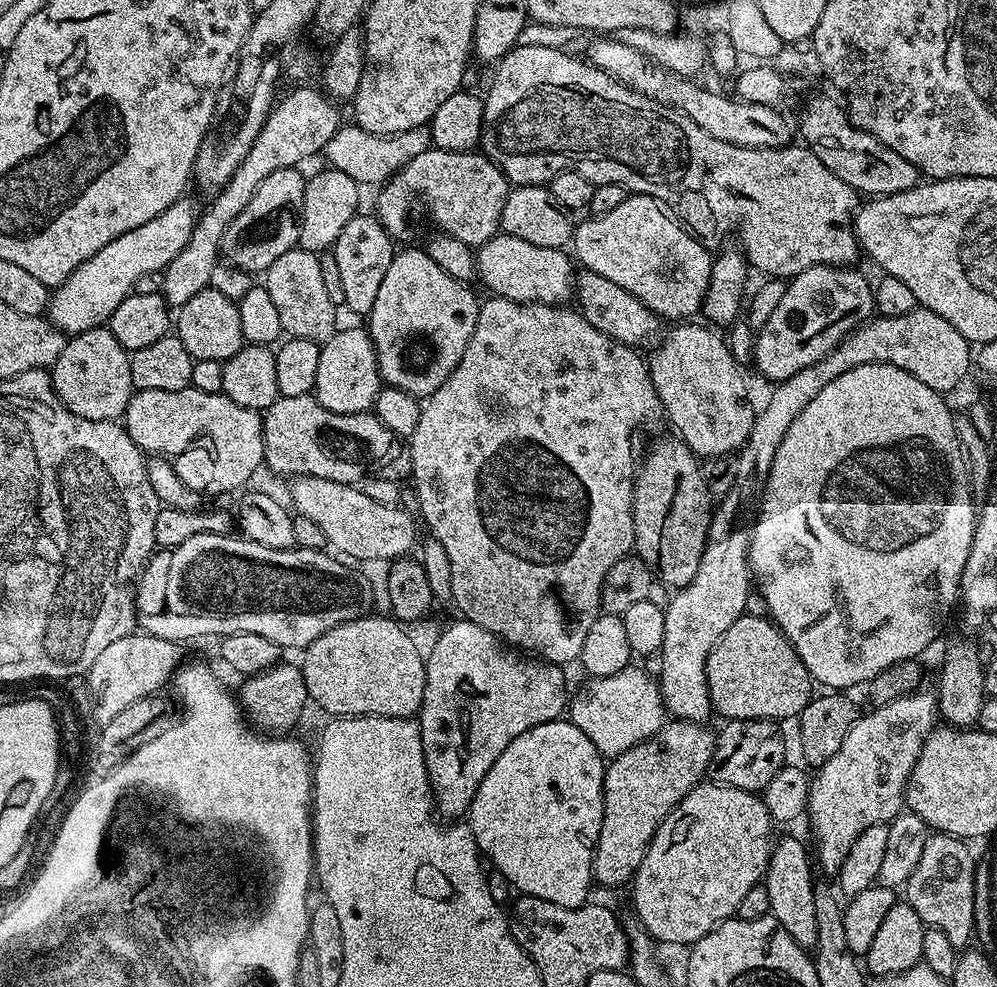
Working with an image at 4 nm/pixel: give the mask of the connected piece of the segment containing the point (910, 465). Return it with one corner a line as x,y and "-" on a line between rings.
863,364
854,370
846,370
846,374
834,378
830,386
822,386
822,390
818,390
814,402
810,402
794,422
790,422
790,430
786,430
778,446
778,454
774,454
774,466
752,525
748,566
752,570
755,587
760,587
760,596
768,607
767,615
772,623
792,643
809,677
815,683
817,680
825,684
825,689
848,690
851,684
867,685
892,664
920,658
939,638
940,627
952,612
952,599
958,596
960,574
970,558
970,542
974,538
978,508
970,499
972,488
968,481
968,461
958,442
958,434
954,434
954,412
948,409
944,400
947,399
941,393
930,390
926,382
918,382
914,374
898,370
898,366

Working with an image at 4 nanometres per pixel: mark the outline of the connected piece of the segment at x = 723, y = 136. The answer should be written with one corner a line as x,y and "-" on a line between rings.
596,38
593,40
596,41
589,46
588,53
586,53
587,59
592,65
601,68
602,71
610,74
616,80
621,80
625,86
633,88
638,94
686,114
691,120
698,122
698,126
702,126
702,130
706,130
706,134
714,134
714,138
718,138
722,142
730,142
743,148
787,148
793,143
792,132
788,129
788,120
779,112
781,110
779,107
771,104
746,104
739,98
731,100
730,97
723,96
720,92
711,92
710,89
695,84
697,82
695,79
677,76
676,73
668,71
667,68
653,64
638,50
623,44
619,38

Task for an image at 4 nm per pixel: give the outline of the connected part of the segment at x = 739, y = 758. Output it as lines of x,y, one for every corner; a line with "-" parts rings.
730,720
723,726
724,729
719,729
712,755
711,779
738,790
763,793
764,787
786,764
781,725
775,720

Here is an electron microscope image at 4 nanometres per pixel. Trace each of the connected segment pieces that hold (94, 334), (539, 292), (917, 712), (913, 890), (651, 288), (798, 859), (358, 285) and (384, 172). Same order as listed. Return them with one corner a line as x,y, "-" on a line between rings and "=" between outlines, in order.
107,327
92,328
89,332
75,333
69,339
67,346
58,354
55,364
51,365
52,389
58,398
78,418
87,420
115,420
123,417
126,406
130,402
132,393
132,375
130,374
130,353
122,347
118,338
109,332
=
497,234
494,236
491,236
491,238
488,239
487,242
484,244
479,245
478,251
475,253
476,258
476,271
478,273
478,280
481,280
482,283
485,284
486,287
489,288
489,293
491,293
492,296
501,296
502,298
506,298
507,300
517,300
518,302
522,302
523,304
555,304
557,306
563,305
565,302
571,301
574,296
574,267
572,268
573,261
570,259
568,261
567,251
558,249
558,248
543,248
542,246
534,246
534,242
522,242
522,238
514,238
513,236
509,236
507,234
=
917,690
909,692
906,696
899,696
897,700
892,700
888,704
880,704
876,706
869,716
861,715
854,722
854,726
850,726
850,734
846,734
846,742
842,742
842,747
838,749
838,754
834,754
834,758
830,758
830,762
826,762
820,768
815,769
814,775
810,780
810,787
808,789
808,810
806,813
806,820
812,823
812,832
816,835
816,852
814,848
814,860
826,875
832,878
839,877
840,869
843,868
846,858
850,854
850,846
854,846
854,842
863,832
870,826
875,824
888,824
895,816
900,815
902,809
906,804
906,793
908,791
908,779
912,776
912,771
916,765
916,760
920,756
922,746
926,742
926,738
932,732
932,729
938,724
938,709
937,709
937,693
930,690
930,692
923,692
=
943,834
929,835
926,846
922,846
922,858
918,858
918,866
914,866
914,874
910,874
908,883
903,885
906,902
918,914
918,918
927,927
942,930
950,942
954,942
957,950
963,949
969,939
973,939
976,931
974,922
974,894
978,890
976,884
976,864
972,861
972,852
959,836
=
629,194
622,206
610,210
610,214
589,215
587,219
581,224
579,221
574,228
575,259
580,259
587,271
602,274
602,278
610,278
610,282
618,282
622,290
634,294
634,298
638,298
665,321
684,322
703,309
704,295
712,281
713,253
708,253
704,249
707,247
693,233
669,215
659,200
651,196
=
792,836
779,837
778,846
773,847
768,868
764,871
762,883
766,886
766,894
770,894
770,914
778,918
782,930
798,942
805,950
815,949
818,938
818,921
814,919
814,860
804,849
800,840
=
357,214
342,226
342,234
338,234
336,243
331,249
338,262
338,274
342,278
343,307
352,312
367,314
372,311
374,298
378,298
378,286
382,286
382,278
386,278
386,270
390,270
390,262
394,255
393,237
381,228
375,215
=
341,126
324,147
322,156
328,159
327,163
331,167
342,170
342,174
350,174
356,184
380,186
406,162
418,158
418,154
430,147
433,147
433,143
427,127
399,132
397,136
375,136
355,126

